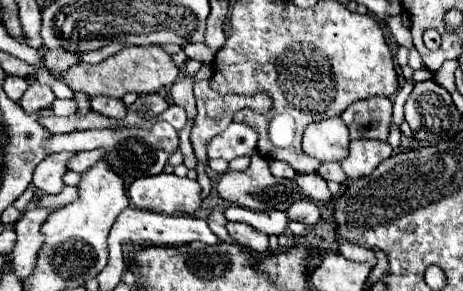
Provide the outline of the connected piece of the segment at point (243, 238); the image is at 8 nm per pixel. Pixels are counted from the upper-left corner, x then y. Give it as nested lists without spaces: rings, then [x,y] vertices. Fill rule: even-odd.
[[[227,222],[227,232],[231,234],[231,238],[239,244],[243,244],[245,248],[251,248],[253,252],[267,252],[267,246],[269,246],[269,238],[267,234],[255,230],[253,226],[249,224],[243,224],[243,222]]]

